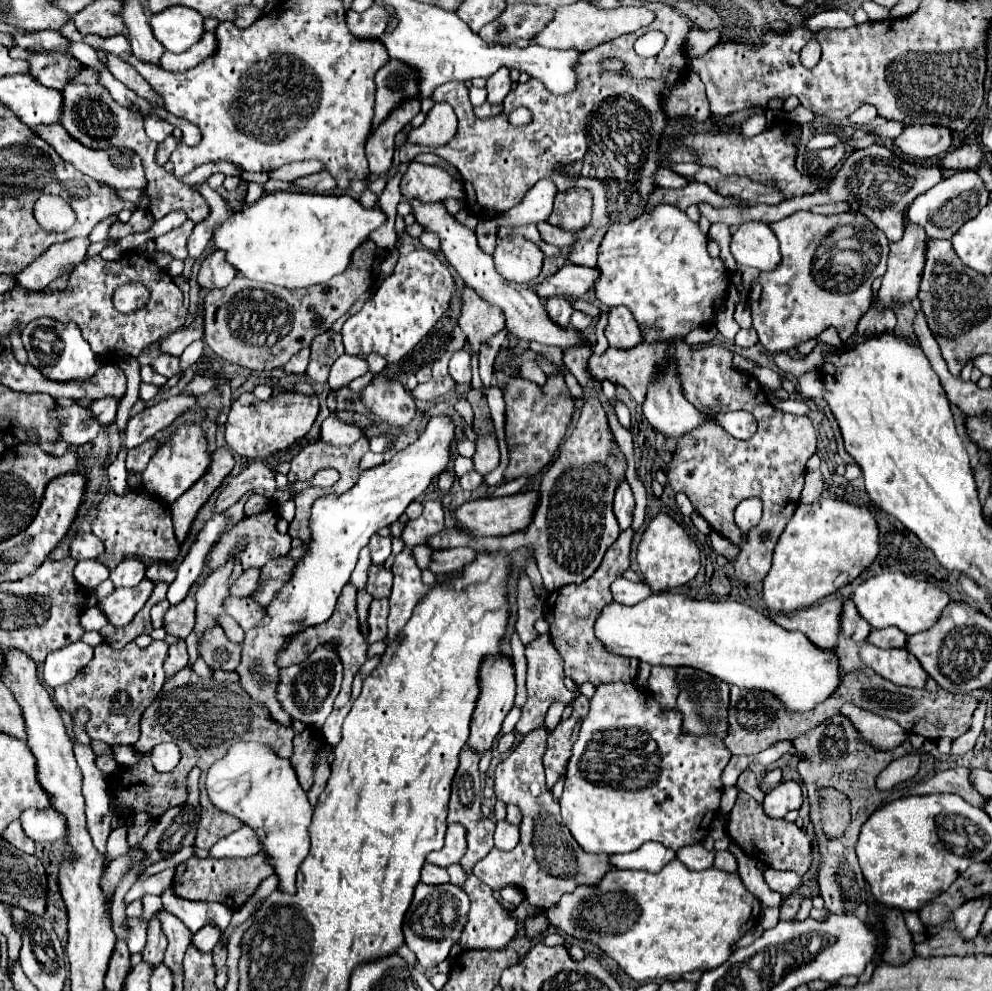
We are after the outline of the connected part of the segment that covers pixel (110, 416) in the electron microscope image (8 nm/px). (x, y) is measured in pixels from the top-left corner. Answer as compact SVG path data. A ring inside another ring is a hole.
M106 396L106 398L96 400L96 402L90 406L90 410L94 410L94 414L98 414L98 420L100 420L104 426L108 426L108 424L116 418L118 406L120 406L120 400L118 400L118 398Z

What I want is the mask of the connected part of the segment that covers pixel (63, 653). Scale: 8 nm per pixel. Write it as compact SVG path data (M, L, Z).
M84 642L70 644L58 652L50 652L42 668L44 684L56 688L64 682L70 682L92 660L92 656L94 648Z

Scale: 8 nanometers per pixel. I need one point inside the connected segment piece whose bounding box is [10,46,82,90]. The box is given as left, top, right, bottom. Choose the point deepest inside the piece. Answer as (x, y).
(55, 70)

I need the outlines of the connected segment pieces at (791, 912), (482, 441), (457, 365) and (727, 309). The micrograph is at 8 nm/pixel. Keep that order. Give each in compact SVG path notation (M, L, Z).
M790 894L786 900L780 904L780 920L794 920L796 912L800 910L802 896L800 894Z
M484 436L476 440L476 454L474 454L474 468L486 476L492 472L498 462L500 462L500 452L498 452L498 442L494 436Z
M460 350L450 360L450 376L458 384L470 384L472 380L472 368L470 368L470 354L468 350Z
M726 304L718 314L716 314L716 328L720 330L720 334L726 340L734 340L734 336L738 334L740 326L734 320L734 304Z

